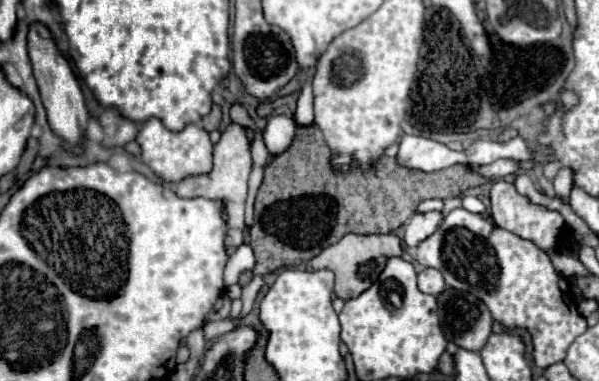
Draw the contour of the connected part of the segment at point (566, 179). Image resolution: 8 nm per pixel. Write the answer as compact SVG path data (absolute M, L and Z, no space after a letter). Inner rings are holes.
M570 169L560 170L553 181L557 196L564 202L569 203L572 183L573 178Z

